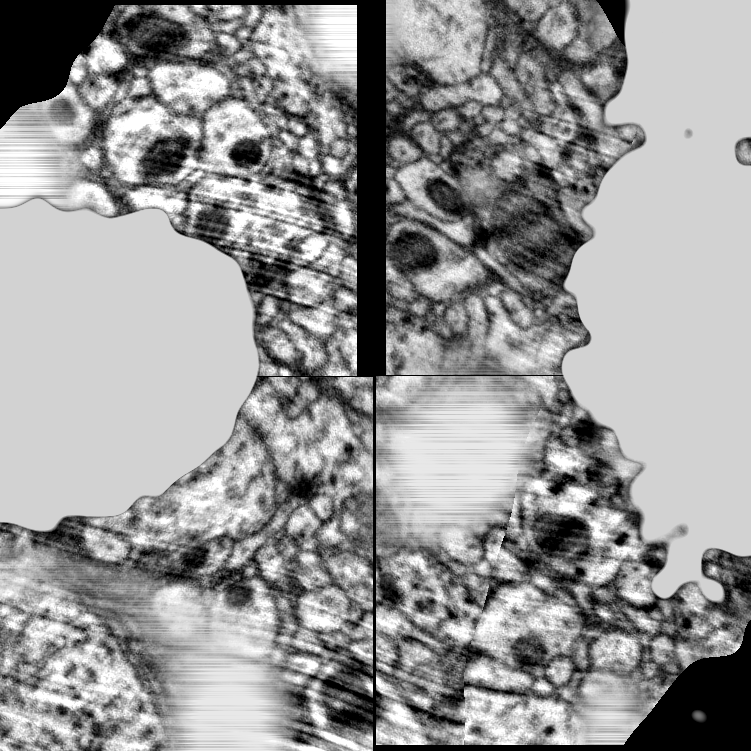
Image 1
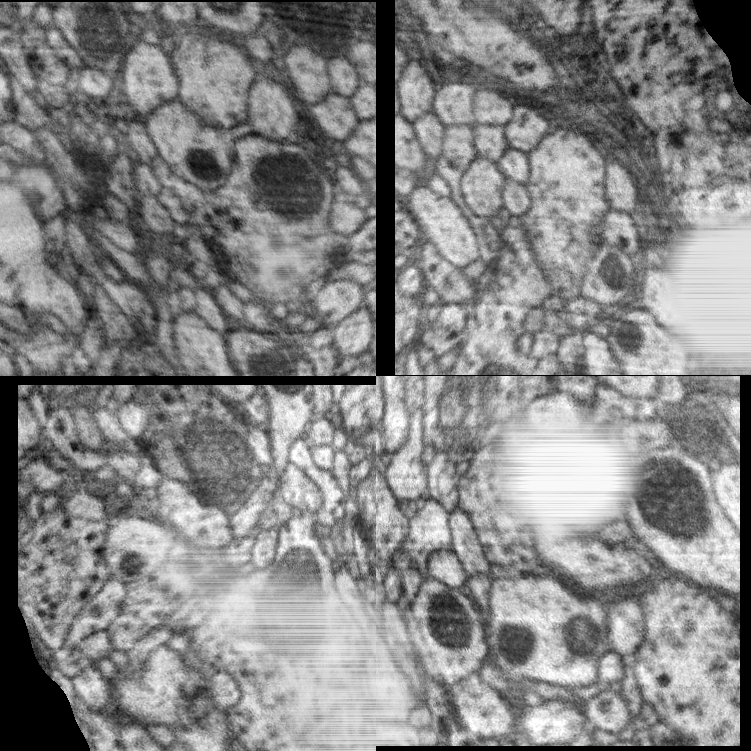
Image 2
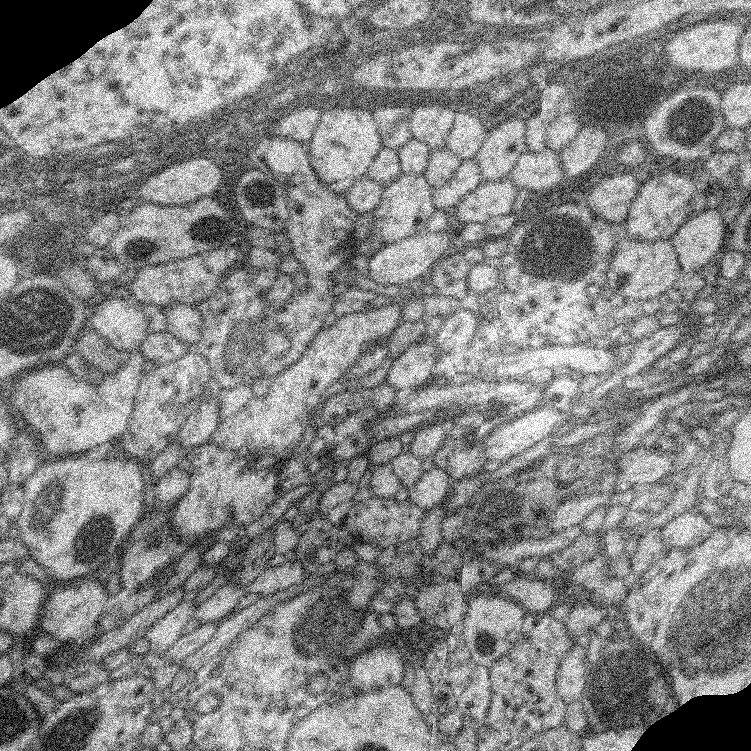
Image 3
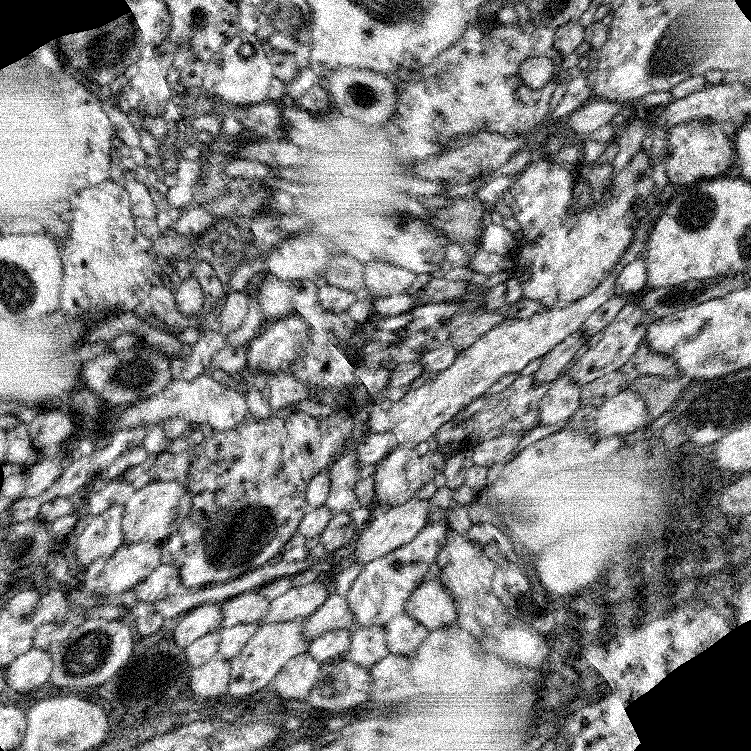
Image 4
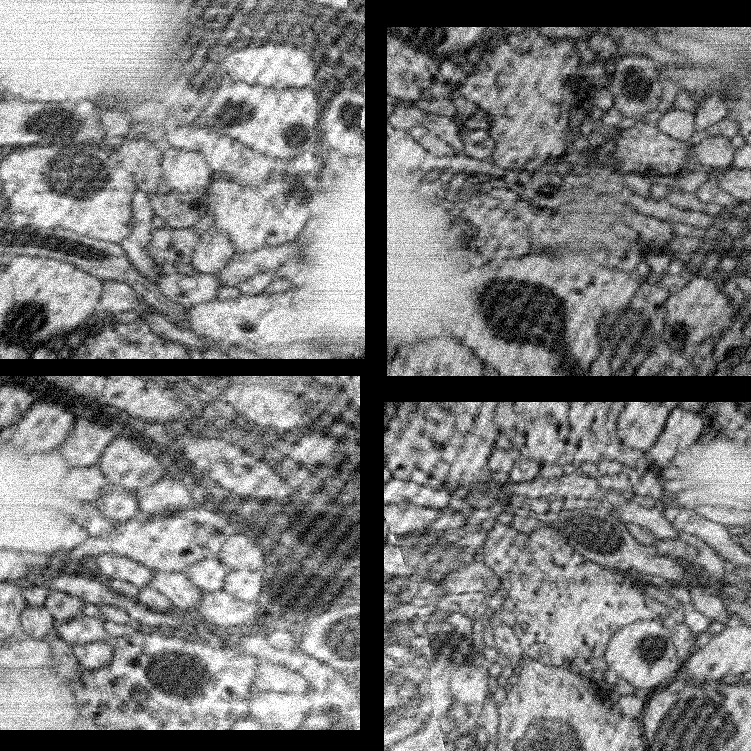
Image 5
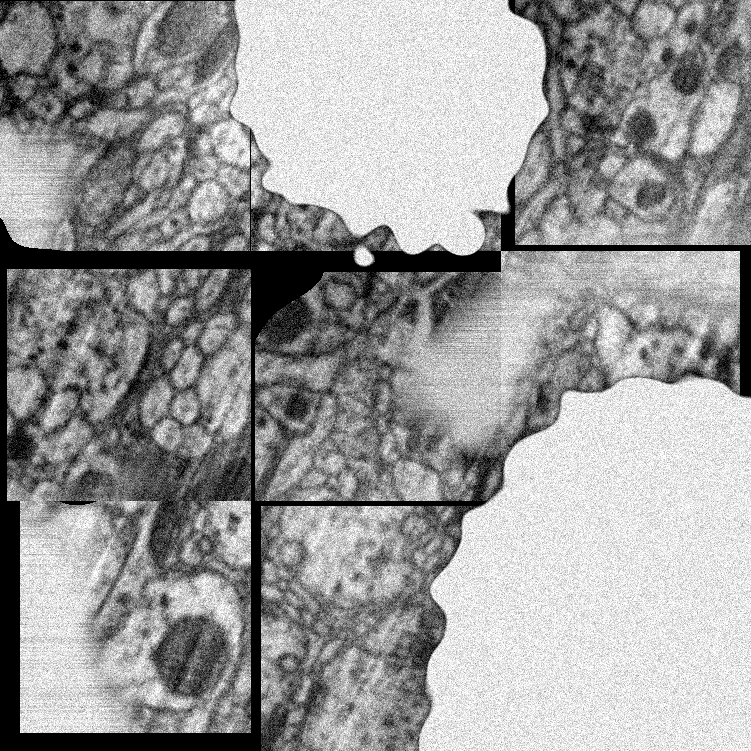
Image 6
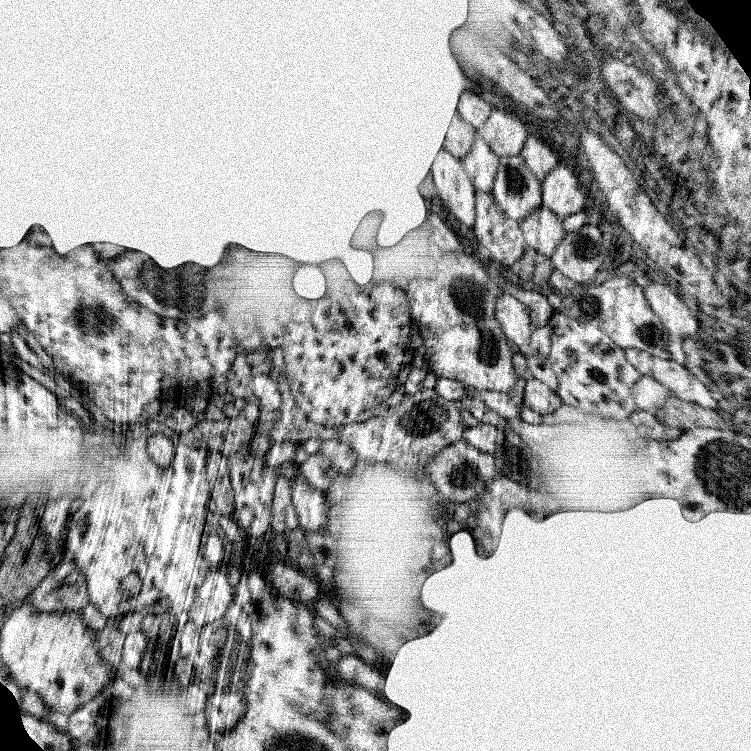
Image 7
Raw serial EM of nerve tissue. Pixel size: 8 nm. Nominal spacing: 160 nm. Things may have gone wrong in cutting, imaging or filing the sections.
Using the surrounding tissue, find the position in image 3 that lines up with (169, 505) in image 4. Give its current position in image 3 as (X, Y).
(626, 269)

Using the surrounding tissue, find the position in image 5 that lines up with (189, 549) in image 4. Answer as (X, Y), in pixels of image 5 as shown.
(235, 706)

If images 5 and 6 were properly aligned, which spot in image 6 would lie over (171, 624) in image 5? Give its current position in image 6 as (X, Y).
(138, 361)

